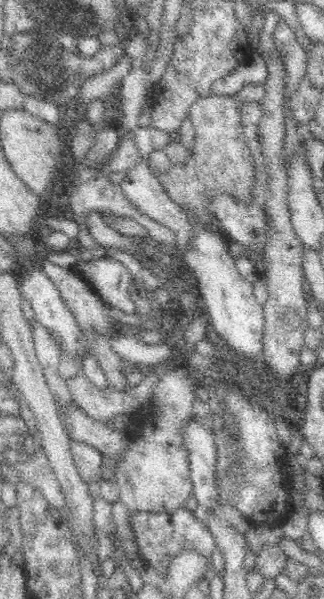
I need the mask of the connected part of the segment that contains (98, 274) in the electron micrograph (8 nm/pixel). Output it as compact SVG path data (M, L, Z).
M110 256L89 261L77 259L72 270L93 289L102 302L125 314L138 314L130 292L130 287L134 285L134 276L121 261Z

